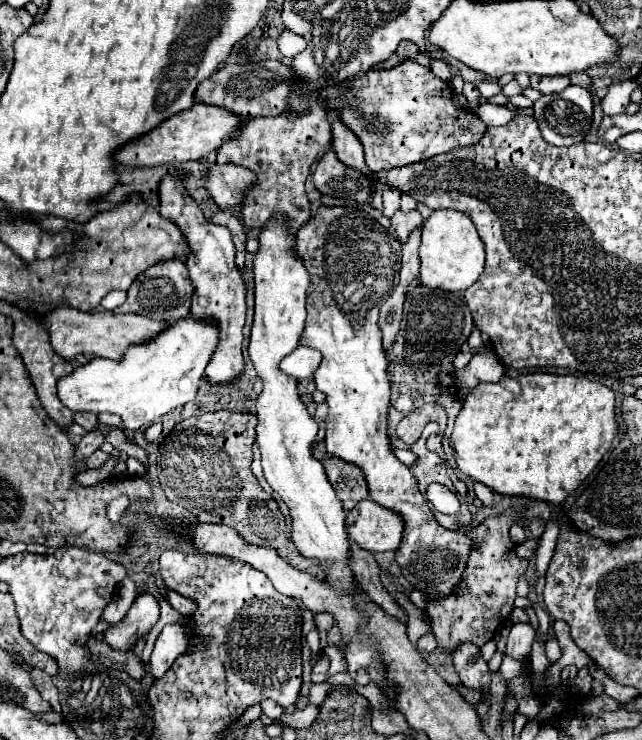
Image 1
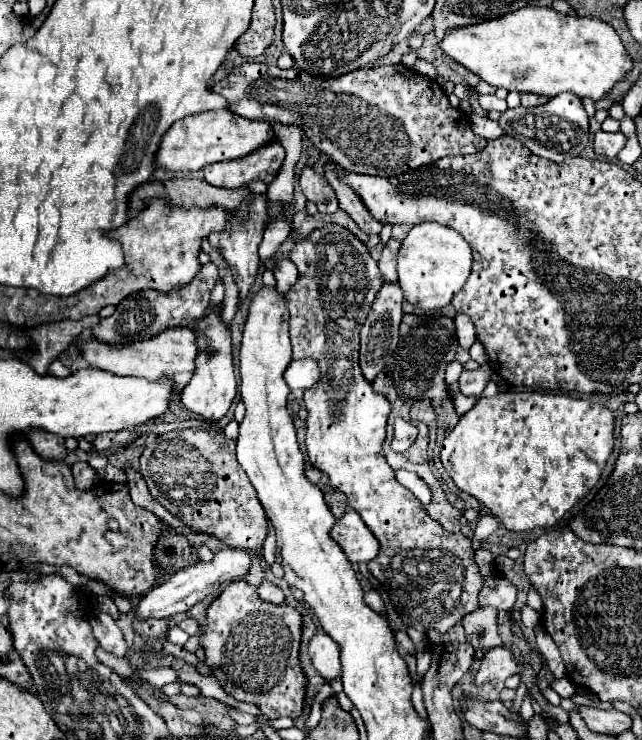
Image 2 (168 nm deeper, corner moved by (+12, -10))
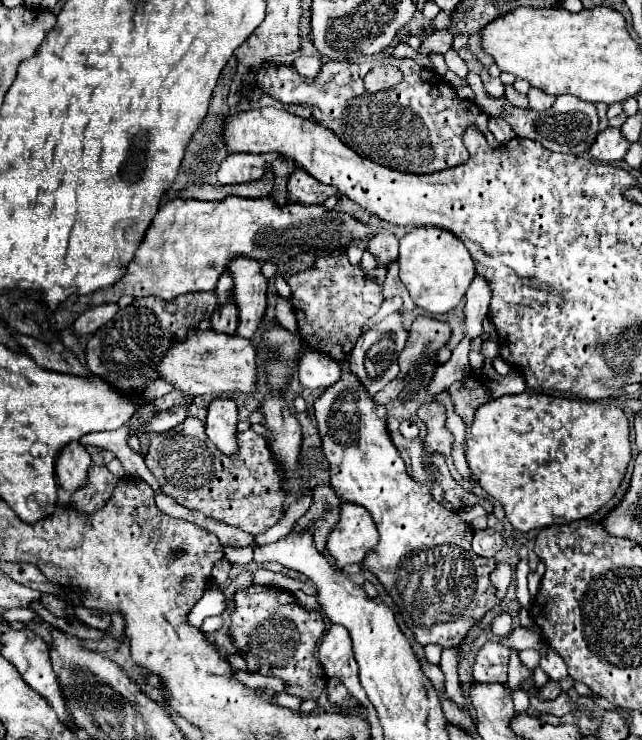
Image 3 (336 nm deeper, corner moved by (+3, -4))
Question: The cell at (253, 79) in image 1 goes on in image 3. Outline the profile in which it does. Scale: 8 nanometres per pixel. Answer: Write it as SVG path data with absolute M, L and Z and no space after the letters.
M393 59L393 65L403 71L403 81L391 89L377 91L377 93L369 93L363 87L363 77L367 75L365 63L359 65L359 63L349 63L349 61L325 61L321 65L321 71L315 77L301 75L293 65L265 63L265 65L261 65L257 79L259 79L261 91L279 99L281 103L309 107L315 121L321 123L323 127L331 129L349 149L353 149L355 153L359 153L361 157L365 157L373 163L385 165L389 169L397 169L397 171L405 171L405 173L435 173L435 171L465 163L469 153L463 145L463 133L471 125L475 125L485 135L487 143L493 149L499 145L499 141L487 129L489 117L485 117L481 113L481 109L477 109L477 105L475 105L475 113L473 113L473 101L461 99L455 93L455 89L447 81L443 81L443 77L439 73L417 65L413 59Z

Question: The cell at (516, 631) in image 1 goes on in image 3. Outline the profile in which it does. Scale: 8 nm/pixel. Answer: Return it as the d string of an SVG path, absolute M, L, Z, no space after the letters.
M485 643L475 659L473 677L477 683L507 683L507 663L511 649L501 643Z

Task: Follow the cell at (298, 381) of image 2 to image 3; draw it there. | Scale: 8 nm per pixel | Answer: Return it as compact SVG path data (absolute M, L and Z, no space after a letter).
M307 351L299 359L299 381L309 389L325 389L333 385L341 375L341 369L335 361L325 357L321 351Z

